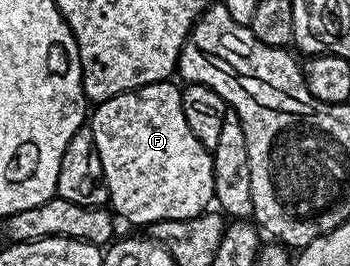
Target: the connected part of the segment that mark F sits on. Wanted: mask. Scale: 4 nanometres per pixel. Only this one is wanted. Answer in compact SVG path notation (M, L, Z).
M166 80L163 82L152 82L150 86L142 86L140 90L116 94L114 98L108 98L106 102L100 103L96 107L97 110L92 111L91 129L93 131L93 139L97 145L99 152L99 160L101 161L101 173L103 175L104 189L109 189L109 202L114 215L126 218L129 222L134 222L137 226L148 228L155 222L166 222L167 220L187 220L194 218L200 214L206 213L210 209L211 203L214 201L215 195L213 192L213 155L207 147L201 143L196 136L192 134L191 128L188 126L187 120L184 118L184 110L181 107L182 91L172 86L172 81Z

